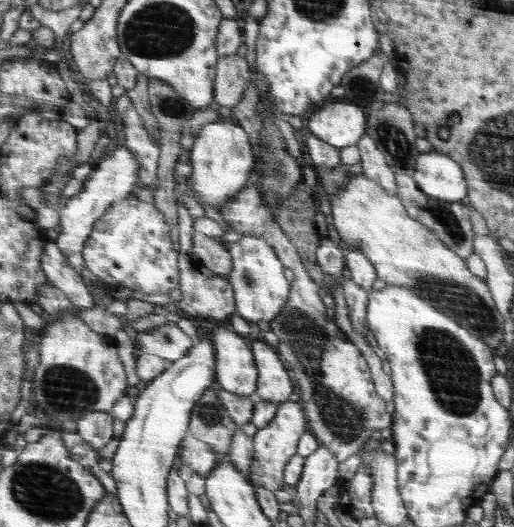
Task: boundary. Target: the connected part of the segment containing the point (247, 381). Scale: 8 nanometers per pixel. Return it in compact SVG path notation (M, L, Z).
M222 327L212 329L209 335L217 351L218 385L230 393L254 398L260 378L254 360L254 341Z

